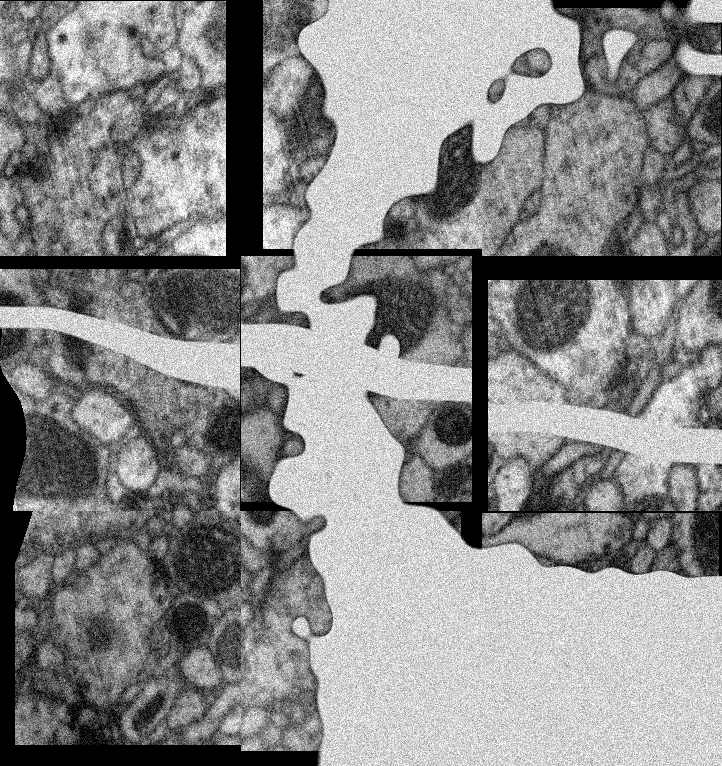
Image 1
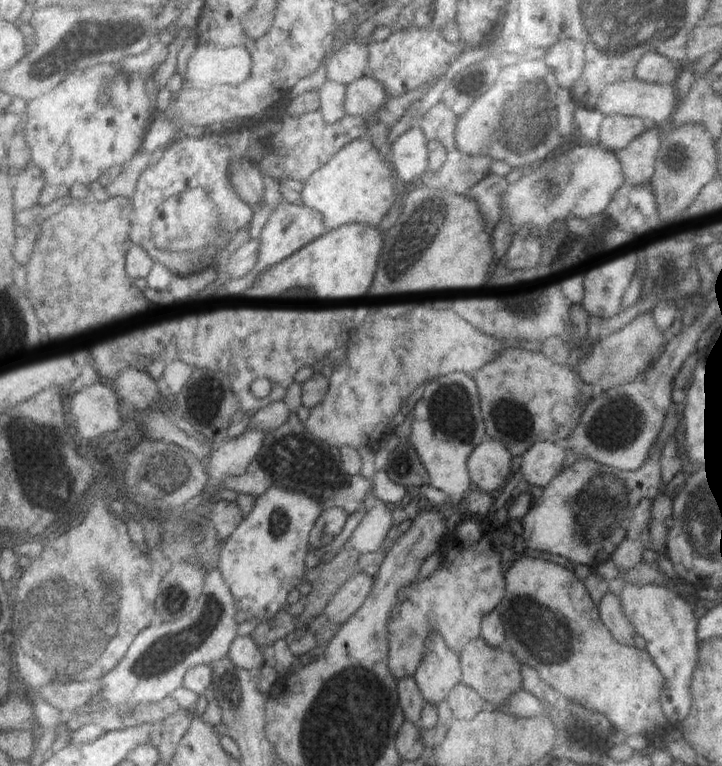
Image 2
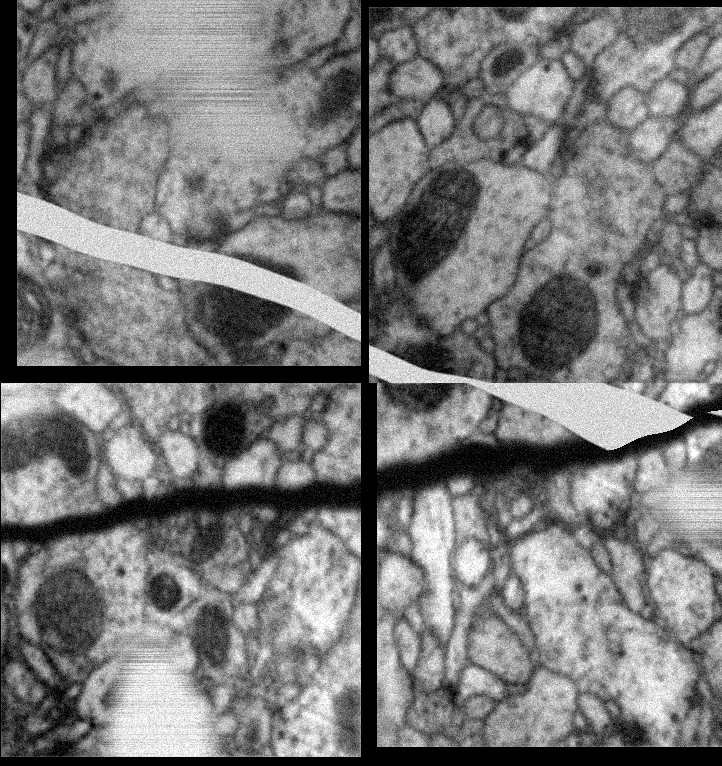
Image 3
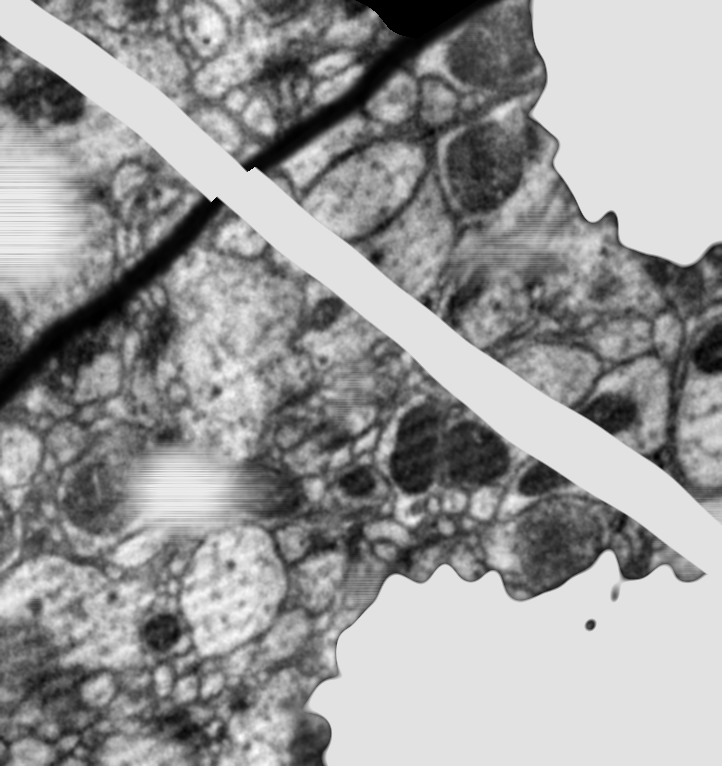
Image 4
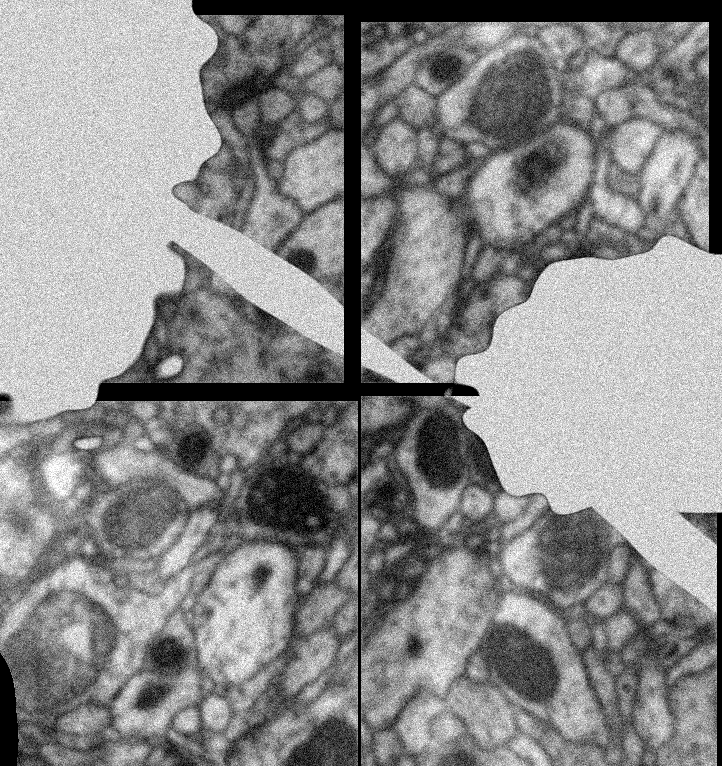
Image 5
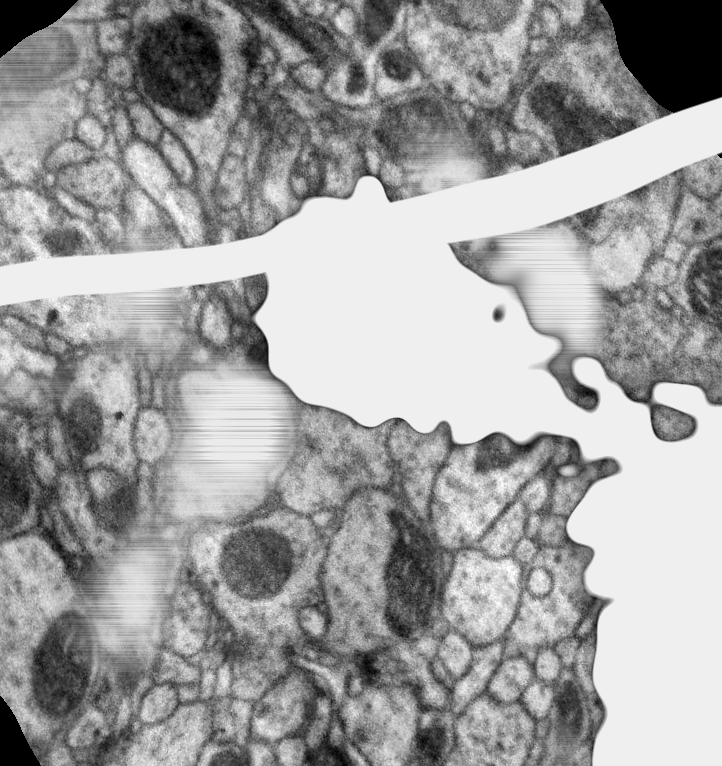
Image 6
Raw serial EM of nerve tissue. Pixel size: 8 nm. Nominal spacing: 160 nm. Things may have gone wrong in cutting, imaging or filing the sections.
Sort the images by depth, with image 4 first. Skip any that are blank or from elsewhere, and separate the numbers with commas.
4, 5, 2, 6, 3, 1

